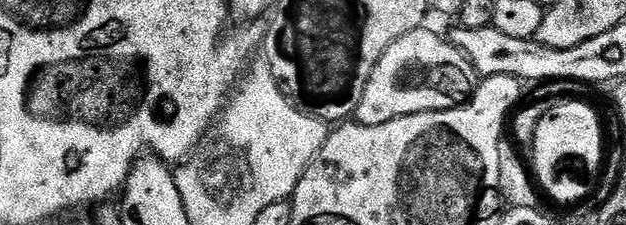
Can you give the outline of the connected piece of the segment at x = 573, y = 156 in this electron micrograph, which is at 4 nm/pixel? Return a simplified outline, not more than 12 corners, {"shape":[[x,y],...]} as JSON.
{"shape":[[558,101],[535,128],[531,170],[581,202],[601,170],[601,118]]}

